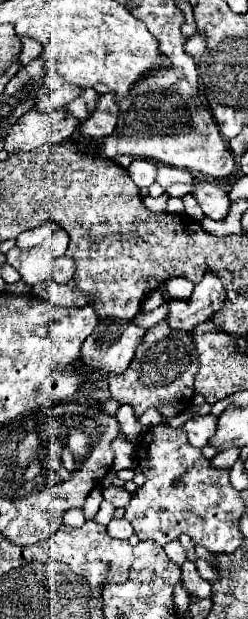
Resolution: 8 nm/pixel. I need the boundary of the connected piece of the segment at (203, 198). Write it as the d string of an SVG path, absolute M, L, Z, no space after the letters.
M214 184L198 186L194 196L196 196L198 204L202 206L204 214L210 216L212 220L224 220L228 216L230 198L228 198L228 194L220 186L214 186Z

